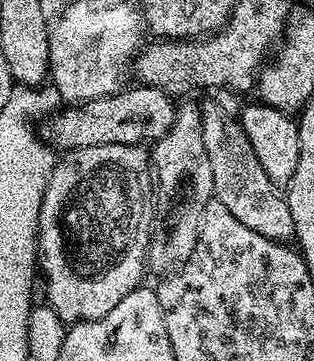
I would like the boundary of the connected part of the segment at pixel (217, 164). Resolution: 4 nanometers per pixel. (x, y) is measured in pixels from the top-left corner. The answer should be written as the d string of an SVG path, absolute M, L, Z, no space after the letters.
M213 102L203 103L201 110L204 148L208 150L208 162L212 162L214 199L224 202L224 207L238 221L244 222L248 230L256 230L256 234L264 234L269 240L289 241L294 236L292 210L288 210L283 189L264 174L264 166L260 166L256 150L252 150L252 142L248 142L241 123Z

